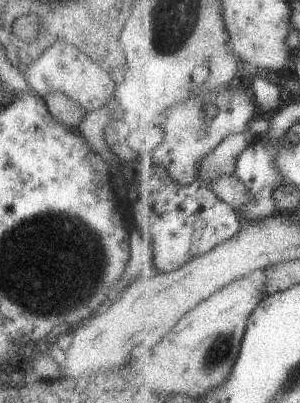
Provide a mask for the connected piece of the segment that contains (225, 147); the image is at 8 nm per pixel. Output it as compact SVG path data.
M249 131L225 138L217 149L203 158L200 179L210 184L210 180L216 180L224 175L234 175L237 171L239 156L254 141L256 141L256 136Z

